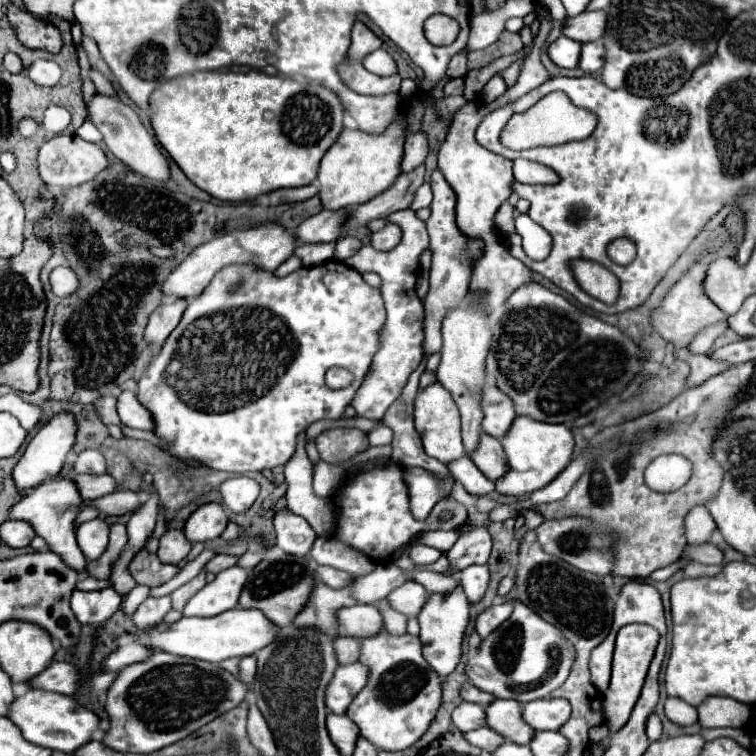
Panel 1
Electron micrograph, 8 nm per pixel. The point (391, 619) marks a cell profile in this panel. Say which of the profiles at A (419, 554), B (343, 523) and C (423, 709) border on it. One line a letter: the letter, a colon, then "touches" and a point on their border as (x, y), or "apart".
A: apart
B: apart
C: touches (393, 633)

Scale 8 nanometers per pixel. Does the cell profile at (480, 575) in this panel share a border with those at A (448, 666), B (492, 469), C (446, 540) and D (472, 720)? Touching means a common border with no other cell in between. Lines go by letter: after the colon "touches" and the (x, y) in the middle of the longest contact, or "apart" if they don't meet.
A: touches (464, 592)
B: apart
C: apart
D: apart

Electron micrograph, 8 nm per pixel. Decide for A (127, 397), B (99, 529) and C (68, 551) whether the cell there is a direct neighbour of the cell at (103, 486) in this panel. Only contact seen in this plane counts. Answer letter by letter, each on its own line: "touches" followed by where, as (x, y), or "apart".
A: apart
B: apart
C: touches (78, 487)

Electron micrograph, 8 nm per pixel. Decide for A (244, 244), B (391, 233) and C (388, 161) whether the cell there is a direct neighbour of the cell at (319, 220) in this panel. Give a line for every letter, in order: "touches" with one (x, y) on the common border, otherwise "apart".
A: touches (293, 237)
B: apart
C: touches (333, 210)

